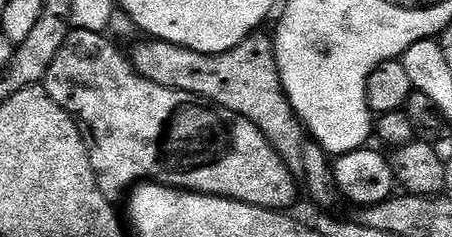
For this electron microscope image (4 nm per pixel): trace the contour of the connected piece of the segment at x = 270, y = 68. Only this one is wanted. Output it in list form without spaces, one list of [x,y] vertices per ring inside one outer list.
[[[261,35],[248,36],[231,50],[214,56],[181,48],[166,40],[141,38],[145,40],[139,41],[131,51],[133,69],[159,86],[178,88],[202,96],[219,106],[227,106],[227,110],[239,113],[269,139],[273,149],[285,159],[289,168],[297,170],[301,166],[307,133],[283,90],[273,41],[268,35]]]

